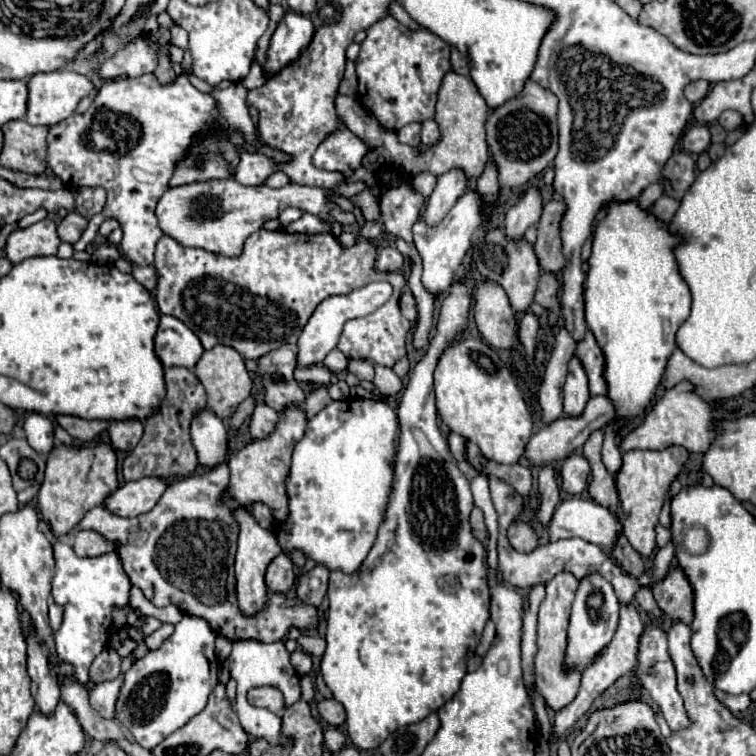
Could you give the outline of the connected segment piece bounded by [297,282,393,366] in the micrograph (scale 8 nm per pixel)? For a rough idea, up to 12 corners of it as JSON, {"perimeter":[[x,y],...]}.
{"perimeter":[[387,282],[329,296],[303,328],[297,366],[321,364],[343,324],[389,300]]}

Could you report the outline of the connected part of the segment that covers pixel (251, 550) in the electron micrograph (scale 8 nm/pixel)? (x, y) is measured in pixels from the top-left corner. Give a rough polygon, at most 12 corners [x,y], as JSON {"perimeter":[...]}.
{"perimeter":[[245,508],[239,524],[235,578],[245,614],[267,602],[265,570],[281,554],[277,534]]}

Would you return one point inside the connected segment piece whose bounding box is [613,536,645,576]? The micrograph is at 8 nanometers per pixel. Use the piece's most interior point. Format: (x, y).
(631, 559)

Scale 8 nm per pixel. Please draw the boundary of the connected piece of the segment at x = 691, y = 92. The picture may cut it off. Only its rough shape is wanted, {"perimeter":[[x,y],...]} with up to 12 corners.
{"perimeter":[[707,80],[691,82],[685,88],[685,98],[691,104],[701,102],[709,92]]}

